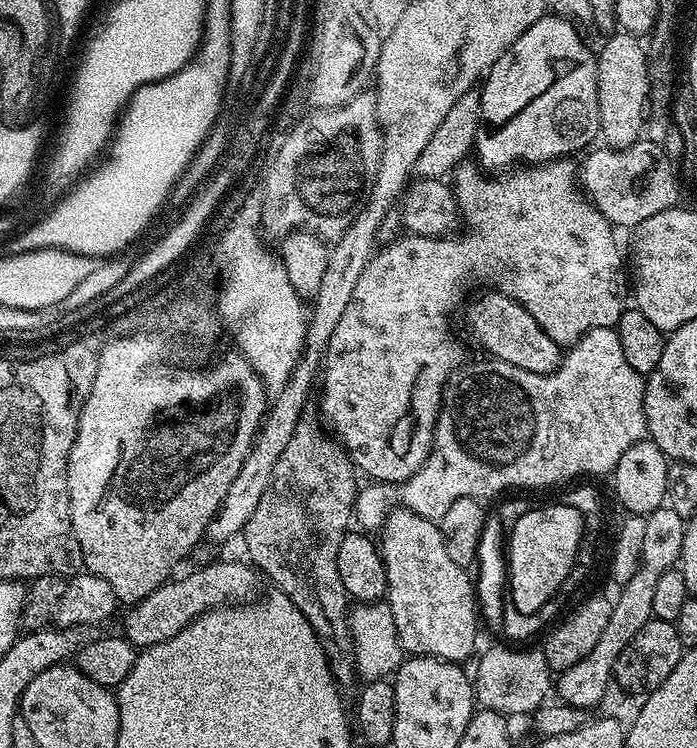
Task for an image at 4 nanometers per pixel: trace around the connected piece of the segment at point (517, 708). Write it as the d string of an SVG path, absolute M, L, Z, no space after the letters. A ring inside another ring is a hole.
M512 648L509 652L484 656L477 662L476 676L474 672L474 700L480 708L489 708L501 714L532 714L549 699L548 688L550 692L553 684L554 673L548 667L543 651L519 652L518 649Z

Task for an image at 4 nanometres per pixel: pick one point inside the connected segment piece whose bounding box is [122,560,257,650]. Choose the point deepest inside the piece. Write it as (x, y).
(166, 611)

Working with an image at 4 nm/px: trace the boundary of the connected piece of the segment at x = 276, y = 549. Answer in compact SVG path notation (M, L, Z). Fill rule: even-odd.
M302 418L297 422L293 437L278 458L277 465L274 466L269 488L262 494L261 501L258 502L258 506L243 528L242 539L244 538L244 548L248 551L247 559L261 573L264 571L276 583L275 587L283 592L286 598L290 598L290 602L294 602L298 610L302 610L312 629L326 645L328 657L335 666L336 678L344 682L349 676L355 677L358 670L355 666L355 655L350 649L348 621L350 600L342 586L342 578L338 578L338 546L342 542L344 533L349 531L350 521L354 516L358 469L348 456L348 449L340 443L339 439L325 432L308 418Z

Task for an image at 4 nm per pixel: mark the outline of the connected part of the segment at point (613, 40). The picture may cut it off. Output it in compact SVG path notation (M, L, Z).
M617 30L607 37L596 58L596 89L600 136L610 148L621 150L641 139L646 128L646 113L650 108L650 60L644 53L641 37Z

